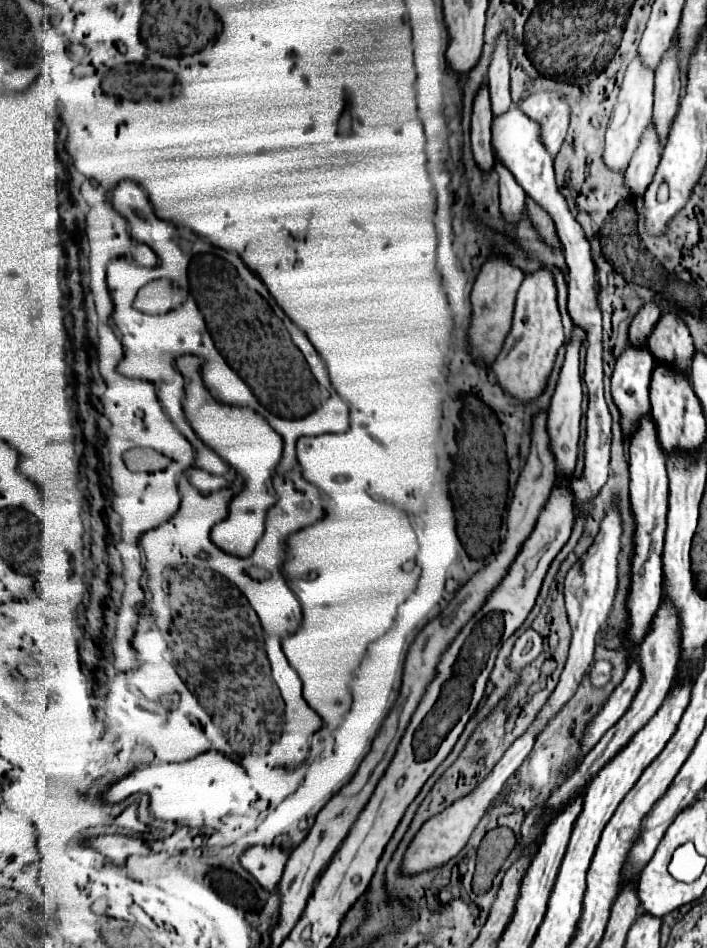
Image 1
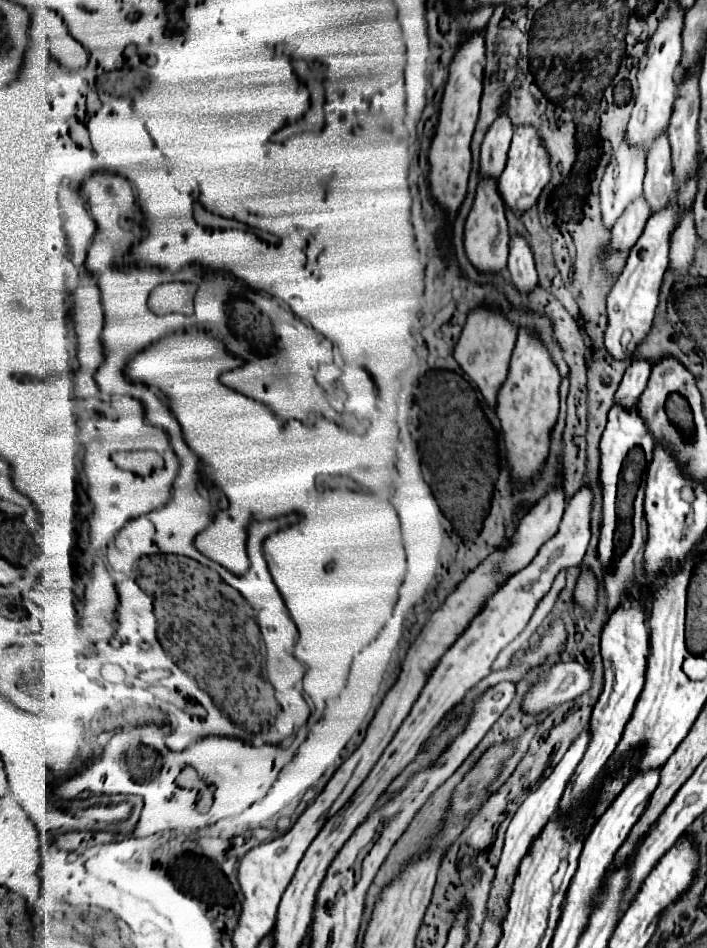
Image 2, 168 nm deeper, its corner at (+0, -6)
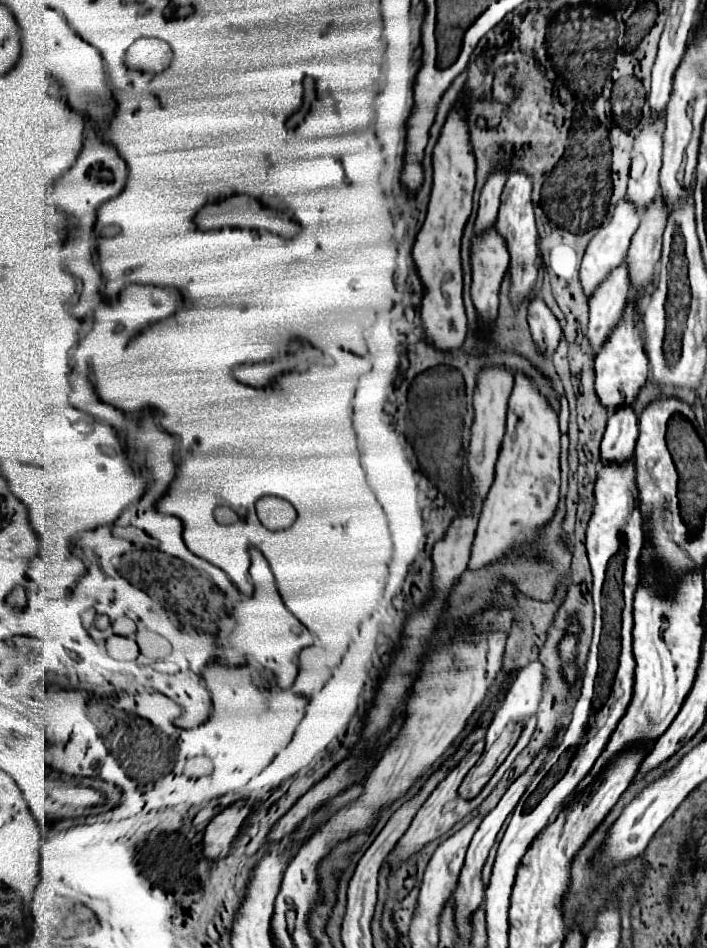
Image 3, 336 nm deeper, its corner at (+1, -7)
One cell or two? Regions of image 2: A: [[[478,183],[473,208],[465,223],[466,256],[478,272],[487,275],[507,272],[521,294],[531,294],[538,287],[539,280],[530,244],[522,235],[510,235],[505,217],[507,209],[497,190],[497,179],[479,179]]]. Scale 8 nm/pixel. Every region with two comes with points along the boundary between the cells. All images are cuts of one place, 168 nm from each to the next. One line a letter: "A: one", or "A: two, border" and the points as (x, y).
A: two, border (510, 235), (509, 248), (507, 250), (507, 271)

